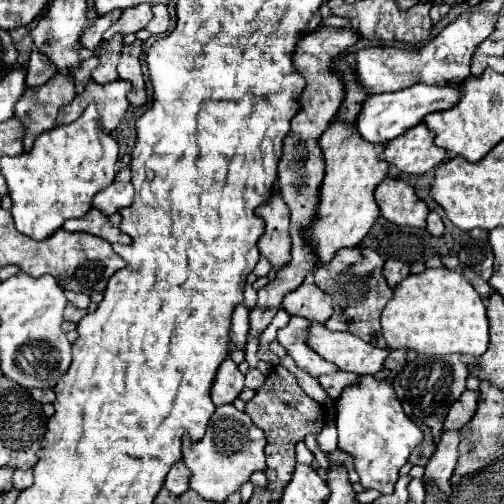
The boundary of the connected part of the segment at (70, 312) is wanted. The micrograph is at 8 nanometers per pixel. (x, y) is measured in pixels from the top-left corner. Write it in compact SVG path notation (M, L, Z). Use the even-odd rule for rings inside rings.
M67 303L67 307L65 307L65 319L67 321L73 321L73 323L81 321L87 313L89 313L89 309L79 309L79 307L71 305L71 303Z

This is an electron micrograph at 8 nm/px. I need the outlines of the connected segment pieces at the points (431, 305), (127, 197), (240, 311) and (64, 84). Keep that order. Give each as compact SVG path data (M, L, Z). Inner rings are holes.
M447 267L425 269L419 275L405 277L393 289L393 297L381 313L381 327L387 349L403 347L429 357L449 353L479 357L489 343L489 323L481 295L461 273Z
M125 167L117 173L113 183L107 185L107 189L101 189L93 197L93 207L103 211L105 215L113 215L115 211L131 205L131 201L135 197L133 191L135 189L133 189L133 183L131 183L131 169Z
M239 303L233 311L233 321L231 321L231 339L235 341L237 349L245 349L245 335L249 329L249 319L247 319L247 307Z
M59 71L55 73L45 85L41 87L31 87L27 89L21 99L15 105L15 117L21 119L23 127L25 127L25 151L29 151L33 147L33 141L43 133L55 127L55 117L61 105L69 103L75 97L75 81L71 77L69 71Z

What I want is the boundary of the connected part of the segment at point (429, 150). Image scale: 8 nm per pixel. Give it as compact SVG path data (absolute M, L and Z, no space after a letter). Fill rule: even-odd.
M425 123L415 125L415 129L407 129L403 137L395 137L395 141L387 141L383 159L389 165L395 165L399 171L421 175L445 159L445 149L433 143L433 133Z

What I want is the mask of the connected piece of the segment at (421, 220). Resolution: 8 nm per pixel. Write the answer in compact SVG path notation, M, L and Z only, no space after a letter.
M385 177L375 189L375 201L387 221L395 225L425 227L429 207L417 197L415 189L409 183Z

